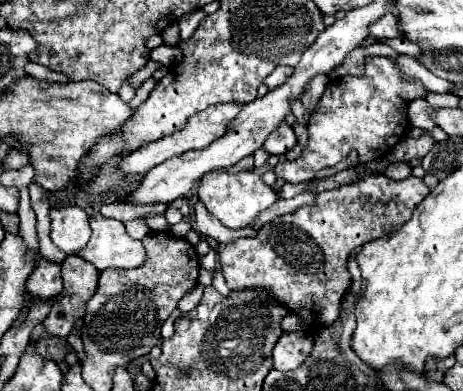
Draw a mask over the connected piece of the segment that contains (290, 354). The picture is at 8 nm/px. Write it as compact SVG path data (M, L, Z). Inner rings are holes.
M289 332L273 348L273 366L277 370L295 370L311 354L313 336L307 332Z

